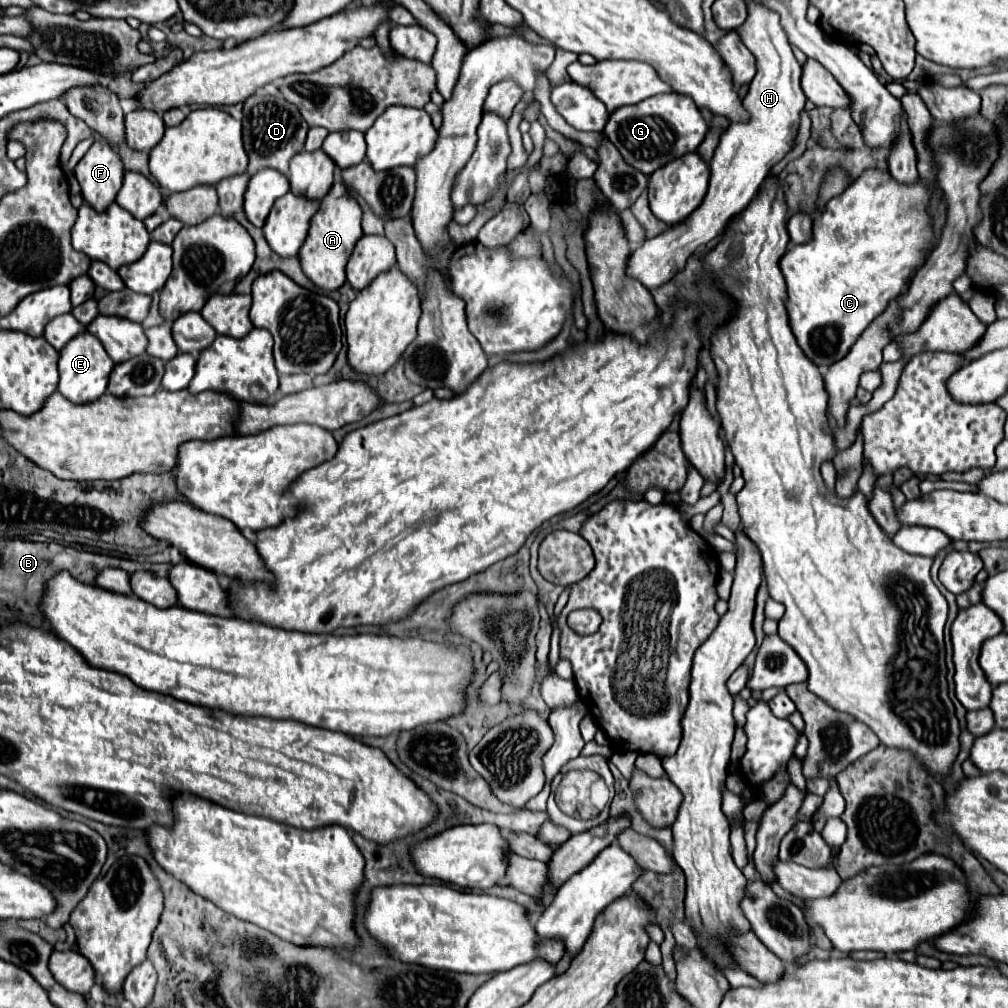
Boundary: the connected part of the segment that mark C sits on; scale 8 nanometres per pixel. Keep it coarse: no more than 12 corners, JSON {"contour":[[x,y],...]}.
{"contour":[[864,171],[780,259],[818,367],[846,357],[934,243],[920,179]]}

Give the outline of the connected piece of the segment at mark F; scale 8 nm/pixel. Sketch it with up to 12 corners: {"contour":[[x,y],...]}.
{"contour":[[94,141],[74,167],[84,201],[104,211],[122,187],[124,163]]}

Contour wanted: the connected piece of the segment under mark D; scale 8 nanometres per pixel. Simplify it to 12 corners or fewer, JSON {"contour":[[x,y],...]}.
{"contour":[[282,97],[244,101],[248,173],[288,175],[308,123]]}

